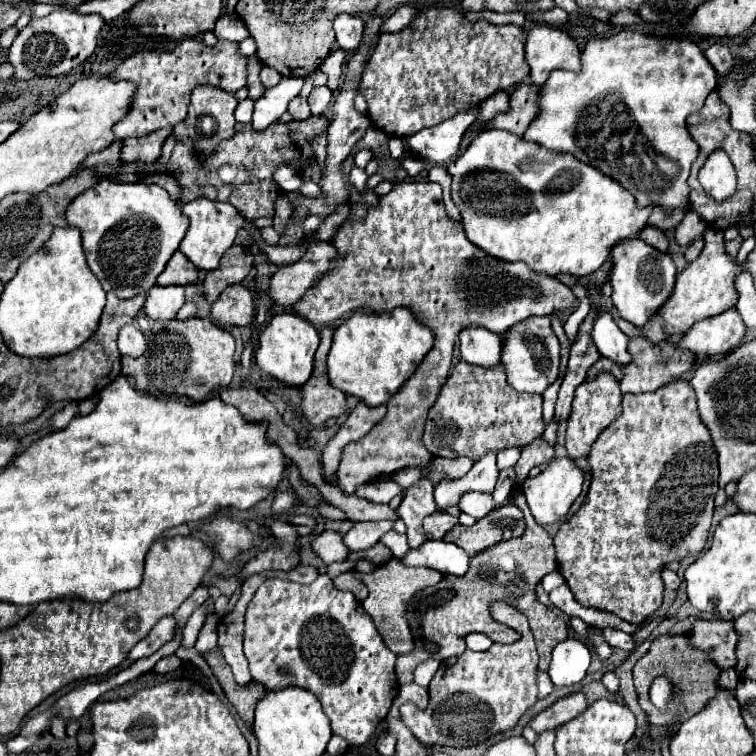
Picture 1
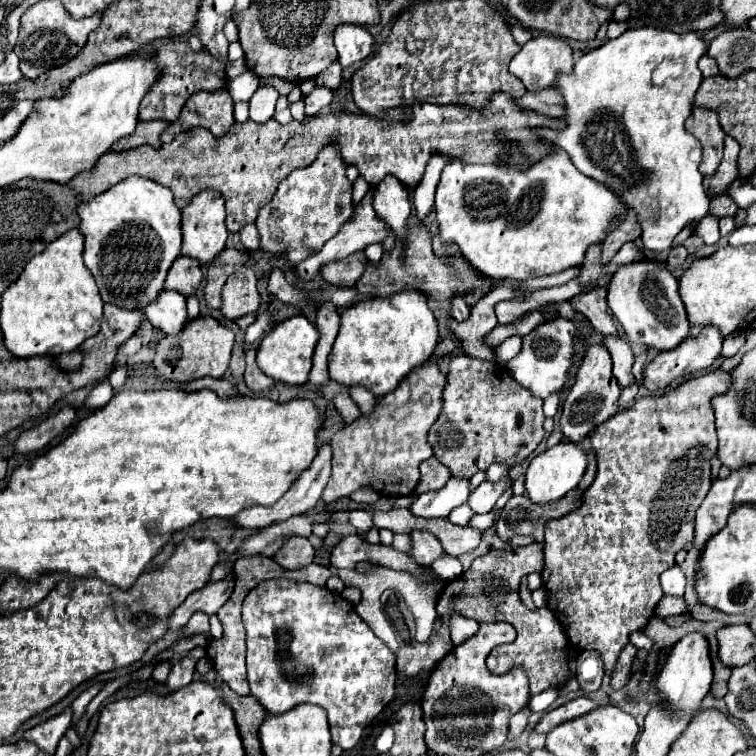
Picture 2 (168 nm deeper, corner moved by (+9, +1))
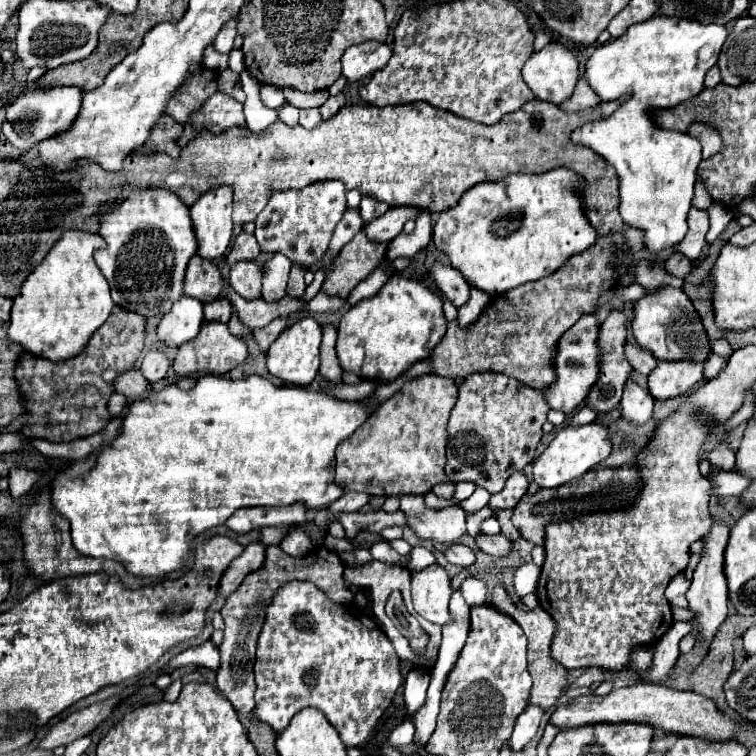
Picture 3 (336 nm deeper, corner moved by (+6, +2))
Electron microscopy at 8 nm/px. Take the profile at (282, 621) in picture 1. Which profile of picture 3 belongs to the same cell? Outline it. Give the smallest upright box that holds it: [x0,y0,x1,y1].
[254,581,402,747]

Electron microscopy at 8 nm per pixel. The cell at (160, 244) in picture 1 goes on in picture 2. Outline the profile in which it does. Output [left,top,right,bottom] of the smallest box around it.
[79,176,181,310]

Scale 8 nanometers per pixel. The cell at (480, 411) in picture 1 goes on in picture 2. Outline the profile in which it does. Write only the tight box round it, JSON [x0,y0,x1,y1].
[429,354,545,480]

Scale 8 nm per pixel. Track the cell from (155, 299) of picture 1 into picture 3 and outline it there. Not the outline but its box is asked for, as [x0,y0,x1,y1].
[158,297,204,347]

